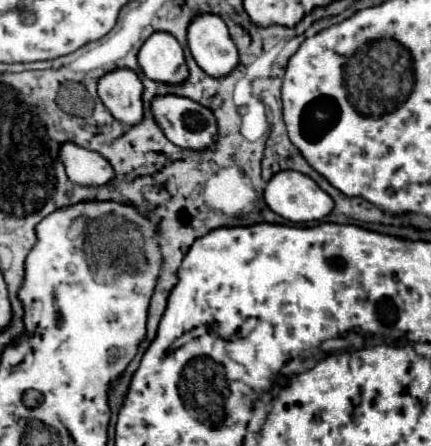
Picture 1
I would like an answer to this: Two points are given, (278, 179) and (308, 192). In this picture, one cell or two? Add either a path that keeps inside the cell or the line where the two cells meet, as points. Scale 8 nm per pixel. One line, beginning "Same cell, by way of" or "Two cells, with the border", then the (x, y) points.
Same cell, by way of (290, 191)

